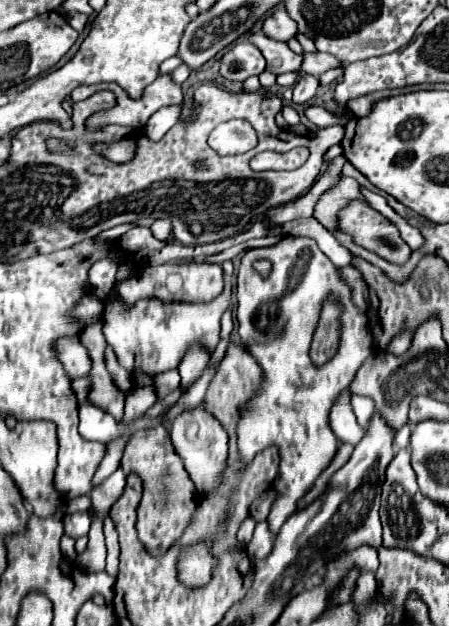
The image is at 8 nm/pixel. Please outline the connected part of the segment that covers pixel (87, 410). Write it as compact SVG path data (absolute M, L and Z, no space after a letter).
M89 401L79 405L79 435L83 435L87 441L109 443L121 437L136 421L137 419L126 424L115 421L110 414Z

